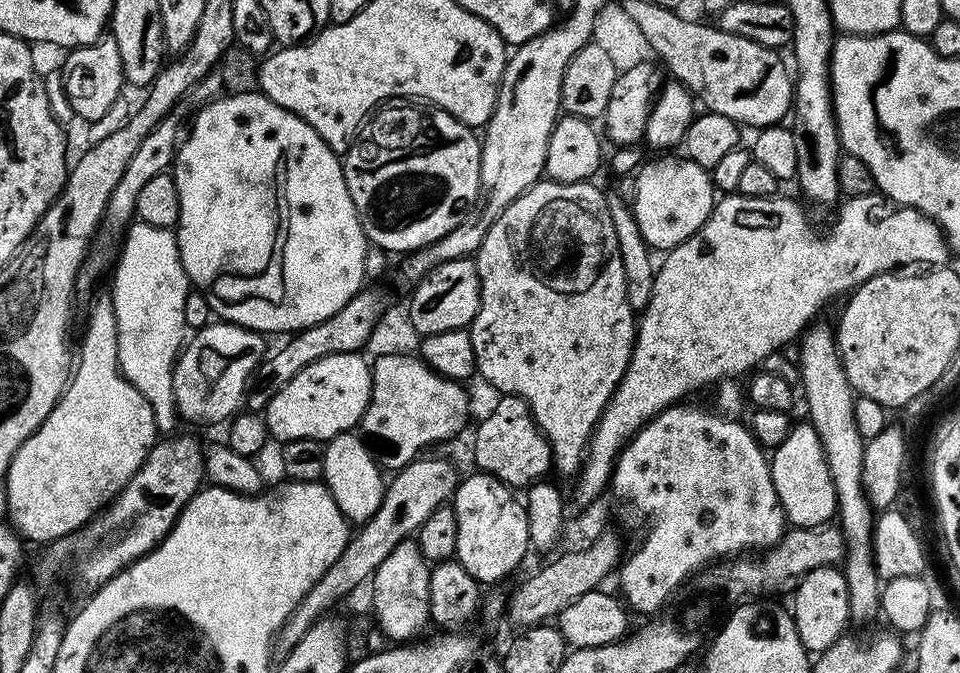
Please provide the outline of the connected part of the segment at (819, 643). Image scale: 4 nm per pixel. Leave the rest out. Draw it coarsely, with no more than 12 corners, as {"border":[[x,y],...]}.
{"border":[[843,571],[795,581],[792,621],[809,653],[834,646],[850,623]]}

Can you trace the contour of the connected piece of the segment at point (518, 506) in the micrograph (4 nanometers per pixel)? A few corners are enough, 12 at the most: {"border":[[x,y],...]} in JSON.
{"border":[[488,472],[459,481],[455,559],[481,585],[530,552],[517,493]]}

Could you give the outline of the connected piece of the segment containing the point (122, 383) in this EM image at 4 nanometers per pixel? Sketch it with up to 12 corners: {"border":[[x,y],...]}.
{"border":[[111,291],[68,386],[8,467],[7,523],[51,545],[157,443],[120,371]]}

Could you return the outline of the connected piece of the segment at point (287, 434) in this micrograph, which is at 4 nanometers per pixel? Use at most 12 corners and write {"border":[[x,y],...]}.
{"border":[[360,352],[298,370],[263,410],[268,435],[327,442],[372,393]]}

